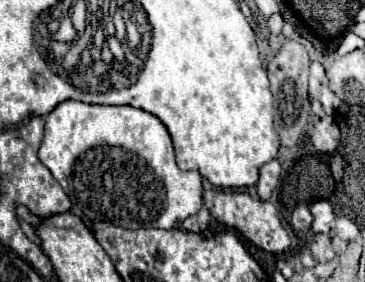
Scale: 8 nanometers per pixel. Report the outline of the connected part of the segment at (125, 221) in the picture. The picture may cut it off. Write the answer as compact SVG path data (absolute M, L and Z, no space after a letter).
M66 100L62 104L58 104L46 118L44 118L44 138L42 138L42 146L38 152L40 162L52 172L52 176L62 184L66 196L72 202L72 210L80 216L88 216L90 220L96 222L110 222L112 226L122 226L128 230L136 230L140 228L160 228L160 230L172 230L176 226L180 226L188 216L196 214L202 208L202 176L198 172L184 172L176 166L174 160L174 148L172 148L172 140L170 134L166 130L166 126L152 114L132 108L132 106L98 106L98 104L84 104L84 102L76 102L76 100Z

